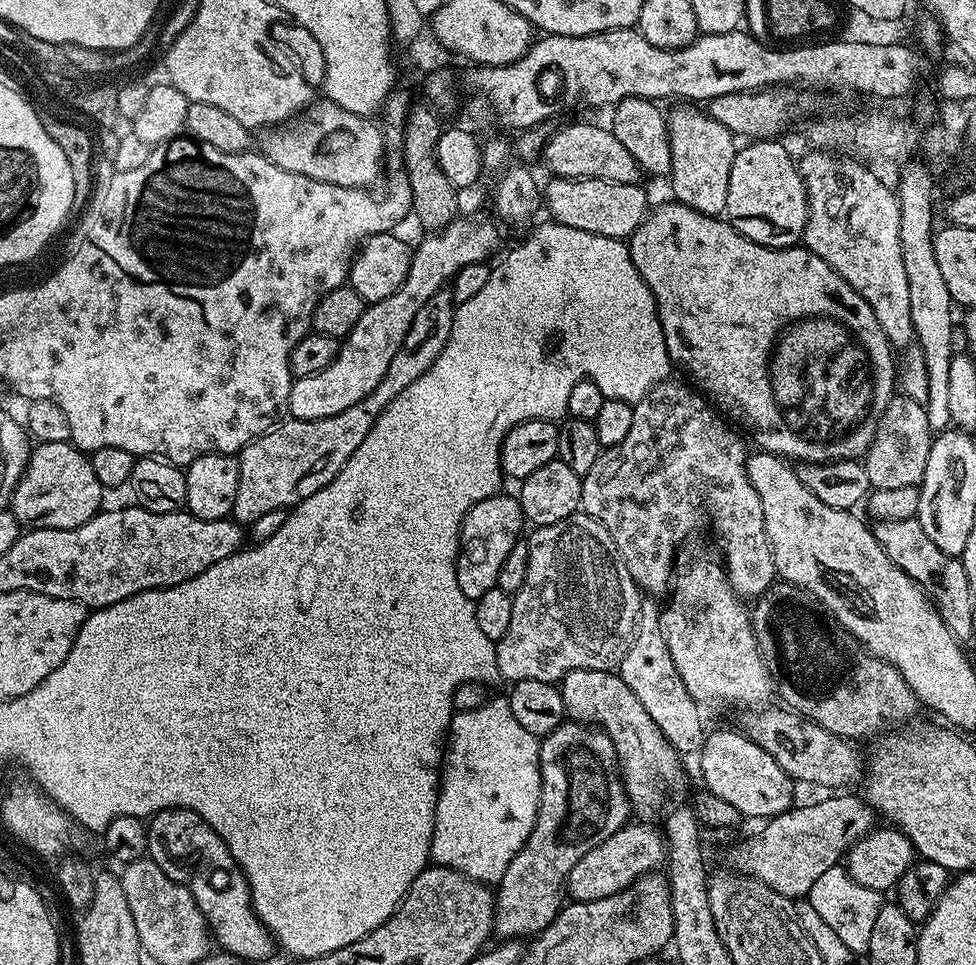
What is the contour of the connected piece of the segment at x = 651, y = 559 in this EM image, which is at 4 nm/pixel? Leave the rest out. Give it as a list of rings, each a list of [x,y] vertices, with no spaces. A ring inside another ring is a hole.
[[[675,378],[663,380],[659,386],[651,388],[644,395],[644,399],[636,401],[634,422],[630,426],[630,434],[626,434],[626,438],[618,446],[603,449],[599,458],[594,462],[594,466],[590,466],[590,470],[582,478],[580,507],[583,515],[602,522],[602,526],[606,526],[606,530],[610,530],[610,538],[614,538],[614,546],[618,546],[618,554],[622,554],[622,562],[626,562],[626,570],[630,570],[630,578],[634,578],[636,587],[649,597],[660,598],[660,595],[663,597],[669,591],[674,579],[674,561],[678,555],[678,549],[685,543],[683,540],[699,526],[703,516],[712,523],[712,528],[716,531],[717,538],[720,539],[718,548],[722,553],[722,563],[728,570],[728,580],[732,583],[732,589],[736,591],[737,596],[741,598],[761,596],[777,579],[777,574],[774,566],[774,554],[766,534],[766,522],[762,518],[762,502],[748,477],[749,449],[744,449],[744,440],[739,436],[741,433],[695,387],[685,384],[679,384]]]

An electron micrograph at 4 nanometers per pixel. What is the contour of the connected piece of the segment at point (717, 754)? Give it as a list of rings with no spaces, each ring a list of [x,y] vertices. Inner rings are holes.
[[[720,728],[717,732],[709,731],[704,737],[698,759],[700,776],[704,779],[703,787],[725,802],[730,802],[730,806],[734,806],[741,817],[771,818],[793,807],[792,777],[743,731],[731,732],[728,728]]]

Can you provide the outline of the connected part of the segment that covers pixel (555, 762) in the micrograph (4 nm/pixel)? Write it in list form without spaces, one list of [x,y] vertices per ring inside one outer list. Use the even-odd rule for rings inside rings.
[[[563,722],[553,730],[553,732],[544,736],[540,740],[540,801],[538,802],[538,814],[534,822],[534,830],[530,830],[530,838],[526,838],[526,842],[522,846],[522,850],[518,850],[518,854],[514,854],[514,858],[506,866],[506,874],[502,874],[502,878],[495,885],[494,895],[496,897],[496,922],[494,925],[495,935],[501,941],[515,940],[517,938],[535,937],[557,914],[559,914],[562,905],[565,903],[564,883],[568,880],[568,875],[575,873],[580,866],[582,856],[592,848],[605,842],[612,834],[629,823],[630,805],[628,795],[624,789],[624,781],[617,771],[616,751],[614,750],[614,742],[610,742],[610,738],[598,726],[589,726],[579,722]]]

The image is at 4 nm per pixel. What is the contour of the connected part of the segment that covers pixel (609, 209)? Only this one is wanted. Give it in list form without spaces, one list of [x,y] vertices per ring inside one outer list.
[[[563,178],[549,179],[547,188],[543,189],[542,196],[546,201],[546,212],[553,221],[562,226],[574,226],[574,230],[590,230],[590,234],[602,234],[606,238],[627,241],[629,236],[638,230],[650,211],[648,196],[643,192],[640,184],[615,184],[605,180],[565,180]]]

